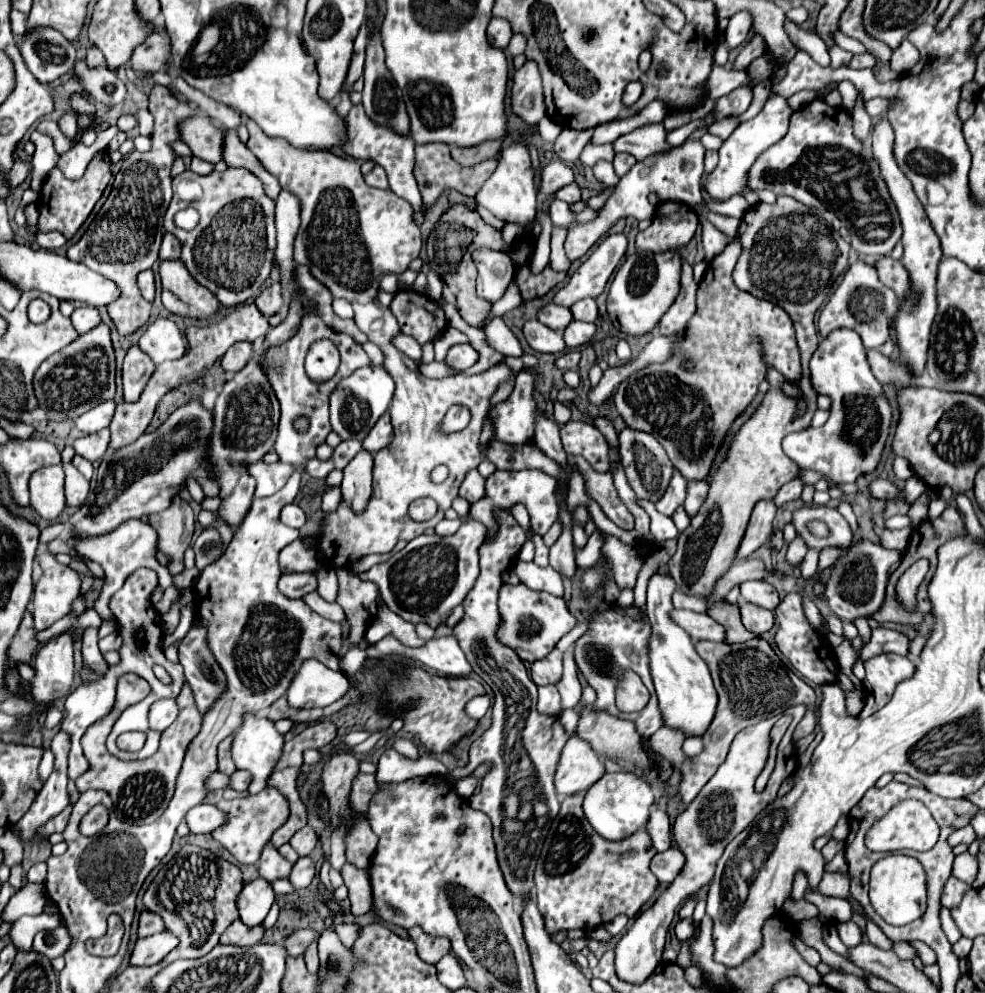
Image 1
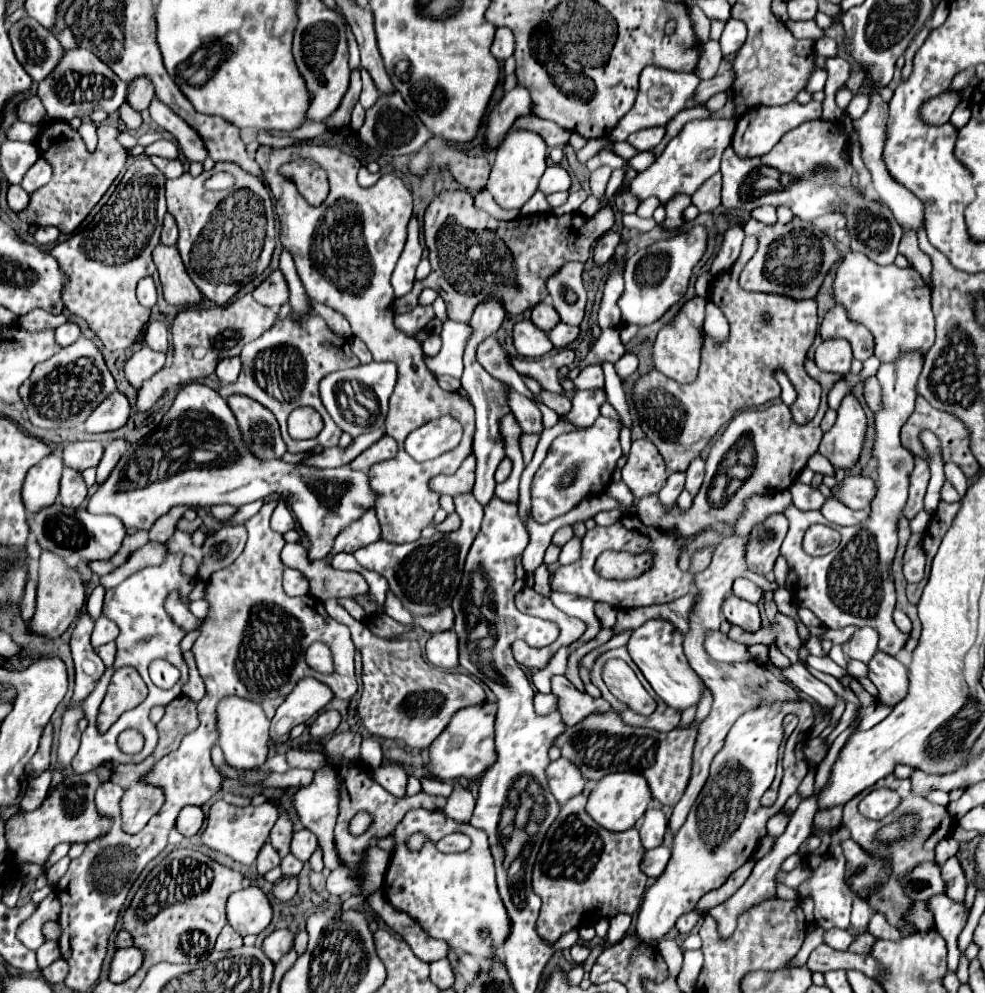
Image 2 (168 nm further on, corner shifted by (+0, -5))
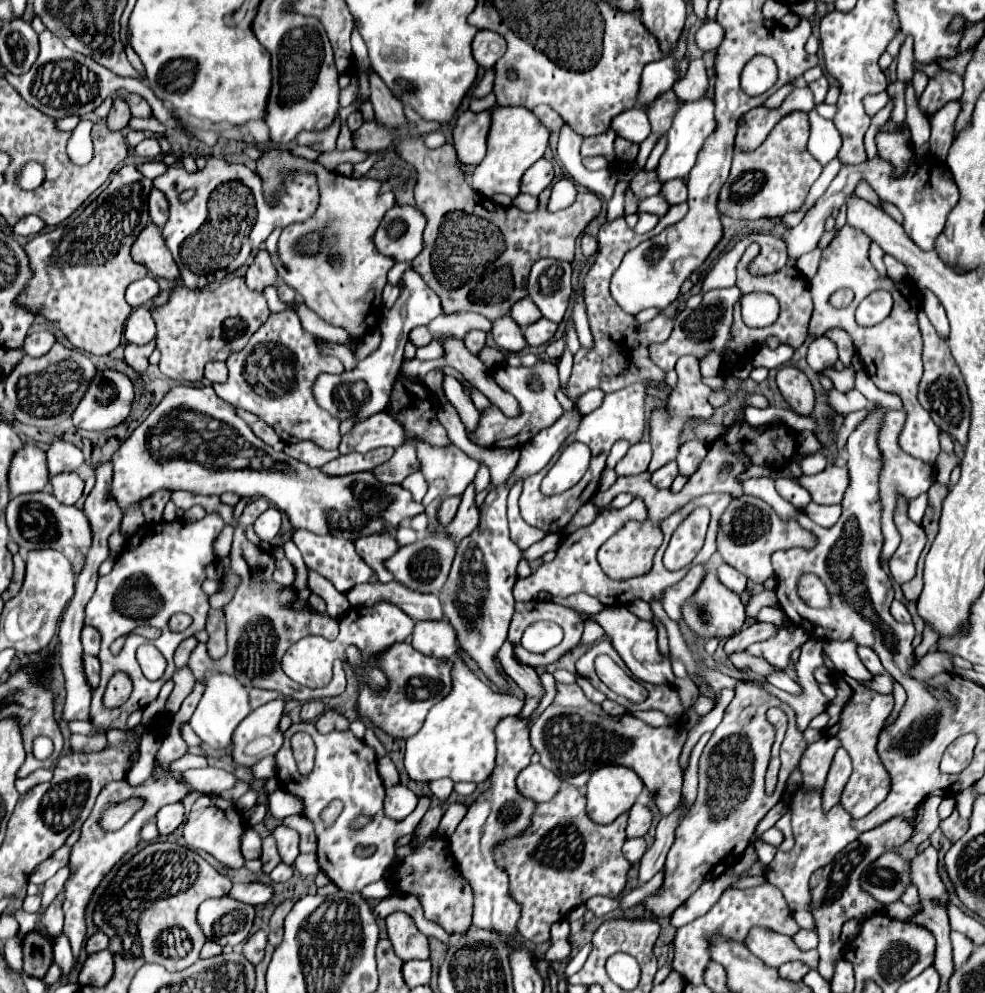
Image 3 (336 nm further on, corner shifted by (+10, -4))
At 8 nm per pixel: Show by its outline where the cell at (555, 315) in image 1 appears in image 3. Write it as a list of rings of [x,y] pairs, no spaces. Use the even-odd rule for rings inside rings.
[[[524,298],[520,302],[516,302],[510,310],[510,316],[522,326],[522,328],[528,328],[530,322],[538,322],[542,318],[540,310],[536,310],[536,306],[532,306],[532,300],[530,298]]]

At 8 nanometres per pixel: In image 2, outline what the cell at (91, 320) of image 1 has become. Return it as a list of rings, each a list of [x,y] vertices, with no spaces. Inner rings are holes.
[[[64,323],[64,325],[60,325],[56,331],[54,331],[54,337],[56,337],[56,343],[60,345],[60,347],[66,347],[66,345],[70,345],[70,343],[74,343],[78,337],[80,337],[80,329],[78,329],[78,325],[74,325],[74,323]]]

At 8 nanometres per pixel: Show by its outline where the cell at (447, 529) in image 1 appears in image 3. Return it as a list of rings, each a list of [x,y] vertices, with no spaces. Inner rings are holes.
[[[452,496],[452,498],[446,498],[442,504],[440,504],[440,514],[438,514],[438,522],[442,526],[446,526],[448,522],[452,522],[452,518],[456,516],[456,510],[458,510],[458,504],[460,504],[460,496]]]

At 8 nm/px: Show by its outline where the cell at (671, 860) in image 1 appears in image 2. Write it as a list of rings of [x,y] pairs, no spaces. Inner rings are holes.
[[[660,845],[660,847],[654,847],[654,849],[650,849],[650,851],[644,853],[640,867],[642,867],[642,871],[648,877],[656,879],[666,869],[668,861],[670,861],[670,849],[664,847],[664,845]]]

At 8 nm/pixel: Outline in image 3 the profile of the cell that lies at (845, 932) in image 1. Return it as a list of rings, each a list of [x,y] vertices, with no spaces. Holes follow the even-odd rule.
[[[800,930],[794,936],[794,942],[802,948],[802,950],[812,950],[818,946],[818,934],[814,930]]]

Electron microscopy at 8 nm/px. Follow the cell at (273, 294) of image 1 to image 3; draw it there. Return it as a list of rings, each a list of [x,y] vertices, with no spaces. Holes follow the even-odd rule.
[[[260,250],[246,272],[246,286],[254,292],[264,292],[268,286],[278,284],[276,268],[266,250]]]

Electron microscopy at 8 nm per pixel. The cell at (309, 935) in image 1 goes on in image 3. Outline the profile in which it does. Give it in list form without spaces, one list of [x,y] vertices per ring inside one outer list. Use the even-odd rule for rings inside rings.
[[[258,930],[254,936],[248,938],[242,954],[256,966],[260,962],[260,958],[264,958],[264,946],[266,944],[268,944],[268,934],[264,930]]]

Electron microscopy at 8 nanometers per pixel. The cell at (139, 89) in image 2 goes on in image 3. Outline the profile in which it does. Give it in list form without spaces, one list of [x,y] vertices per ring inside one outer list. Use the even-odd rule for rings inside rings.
[[[114,98],[114,106],[108,114],[108,128],[112,130],[124,130],[130,120],[130,110],[128,104],[122,98]]]

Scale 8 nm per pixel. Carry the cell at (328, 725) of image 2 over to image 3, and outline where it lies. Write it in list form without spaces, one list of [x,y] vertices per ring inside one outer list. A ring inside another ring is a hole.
[[[314,700],[314,702],[308,702],[302,706],[302,722],[316,722],[316,718],[320,718],[320,714],[324,714],[324,704]]]

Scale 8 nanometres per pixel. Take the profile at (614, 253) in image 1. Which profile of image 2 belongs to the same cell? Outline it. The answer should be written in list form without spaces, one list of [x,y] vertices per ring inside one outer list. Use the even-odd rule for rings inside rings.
[[[610,231],[610,233],[602,235],[602,237],[596,241],[596,247],[594,247],[594,261],[596,261],[598,265],[608,263],[610,257],[614,255],[614,249],[616,249],[618,243],[620,243],[620,233]]]

